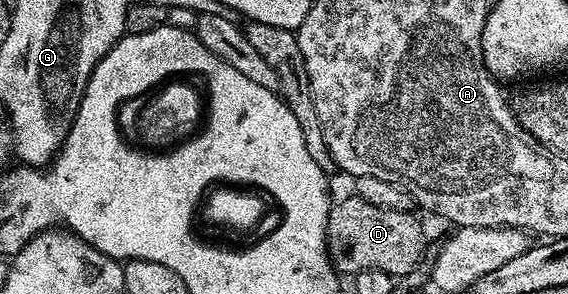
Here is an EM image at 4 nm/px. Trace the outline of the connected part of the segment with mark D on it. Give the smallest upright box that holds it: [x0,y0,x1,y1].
[326,195,422,275]

